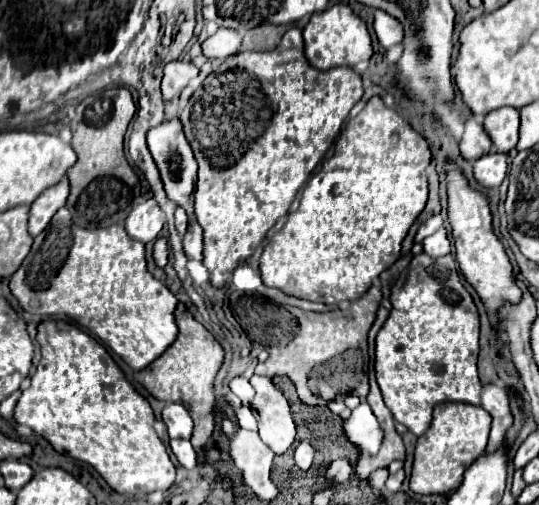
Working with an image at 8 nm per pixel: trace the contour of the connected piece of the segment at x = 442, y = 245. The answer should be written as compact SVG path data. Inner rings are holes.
M440 228L436 234L424 238L422 246L424 246L424 252L426 252L430 258L440 258L440 256L450 254L450 240L448 240L446 228Z

